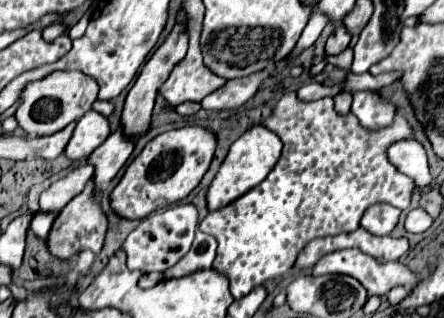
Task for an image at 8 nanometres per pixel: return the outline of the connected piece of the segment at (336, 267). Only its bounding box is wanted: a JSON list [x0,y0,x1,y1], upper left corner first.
[312,248,422,302]

